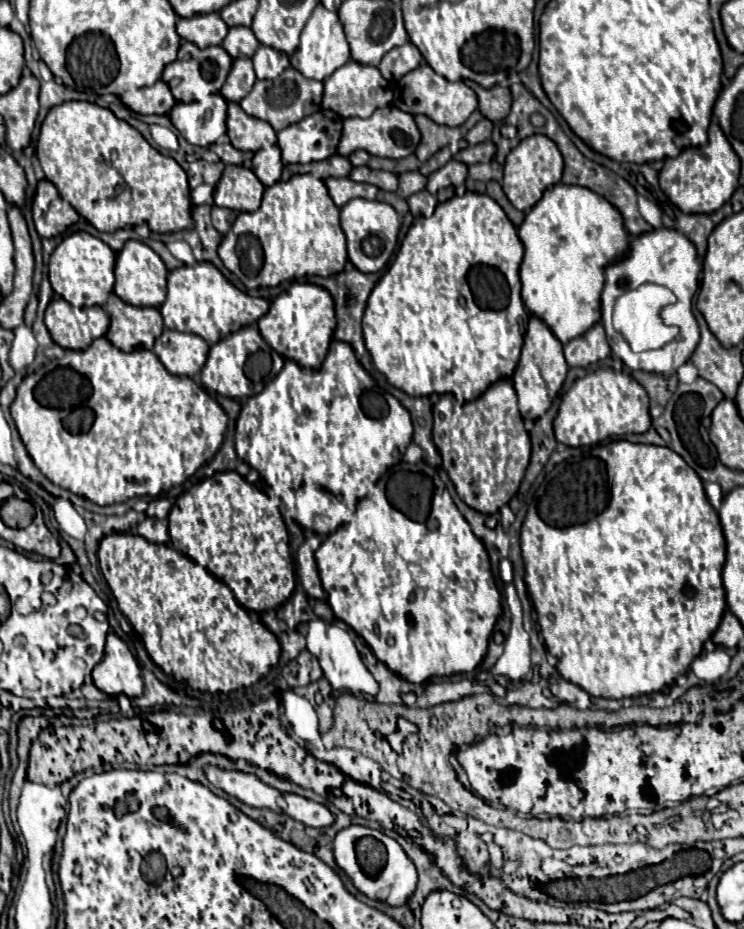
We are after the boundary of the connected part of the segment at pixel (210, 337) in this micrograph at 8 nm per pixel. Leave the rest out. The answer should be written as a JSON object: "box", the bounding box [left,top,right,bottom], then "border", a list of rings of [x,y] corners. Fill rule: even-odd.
{"box":[160,261,270,345],"border":[[[198,261],[196,265],[184,265],[176,271],[170,271],[166,301],[160,305],[160,313],[168,329],[196,333],[212,345],[224,335],[246,327],[248,323],[254,325],[269,307],[270,302],[264,297],[250,297],[248,293],[240,291],[232,281],[228,281],[220,273],[214,263]]]}

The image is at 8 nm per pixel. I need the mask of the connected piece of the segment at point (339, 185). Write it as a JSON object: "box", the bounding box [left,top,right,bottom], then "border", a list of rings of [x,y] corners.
{"box":[324,177,378,207],"border":[[[344,177],[344,179],[326,179],[324,183],[326,183],[328,191],[330,191],[330,197],[334,199],[334,203],[338,207],[342,207],[344,203],[348,203],[350,199],[356,199],[356,197],[376,199],[376,193],[378,193],[378,189],[374,185],[356,183],[350,177]]]}

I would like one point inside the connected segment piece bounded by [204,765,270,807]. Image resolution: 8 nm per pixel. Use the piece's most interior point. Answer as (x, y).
(248, 788)

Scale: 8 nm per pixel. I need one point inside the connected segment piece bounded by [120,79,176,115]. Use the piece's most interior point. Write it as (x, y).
(157, 99)

